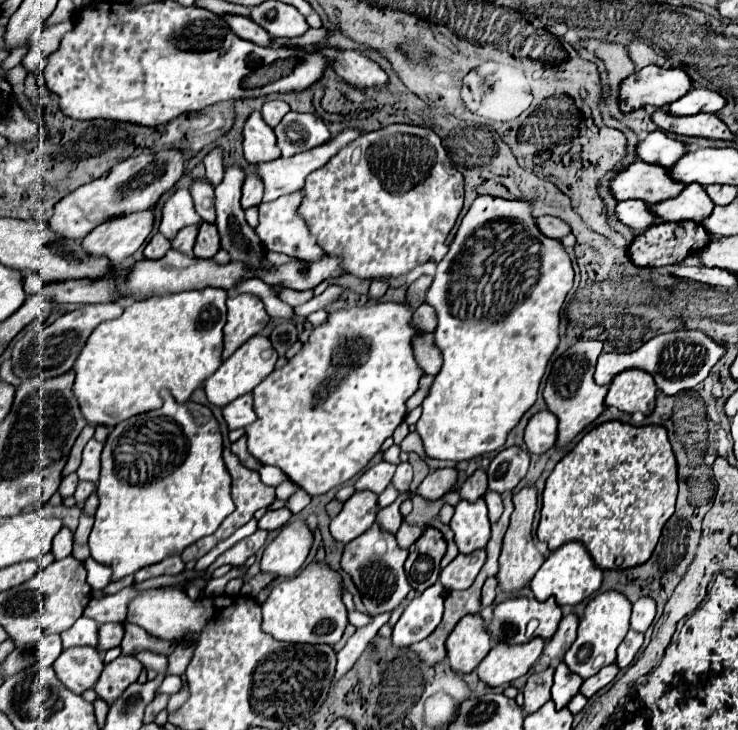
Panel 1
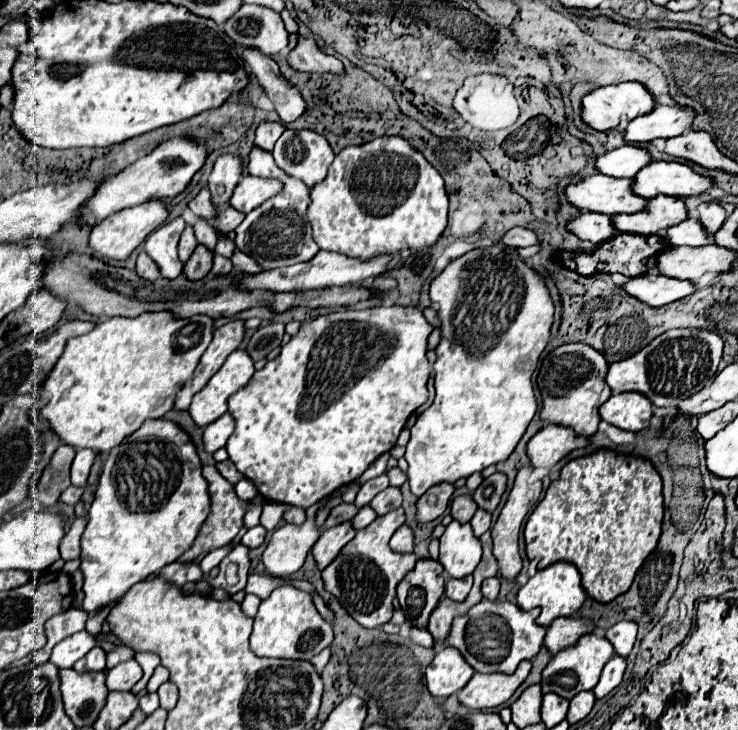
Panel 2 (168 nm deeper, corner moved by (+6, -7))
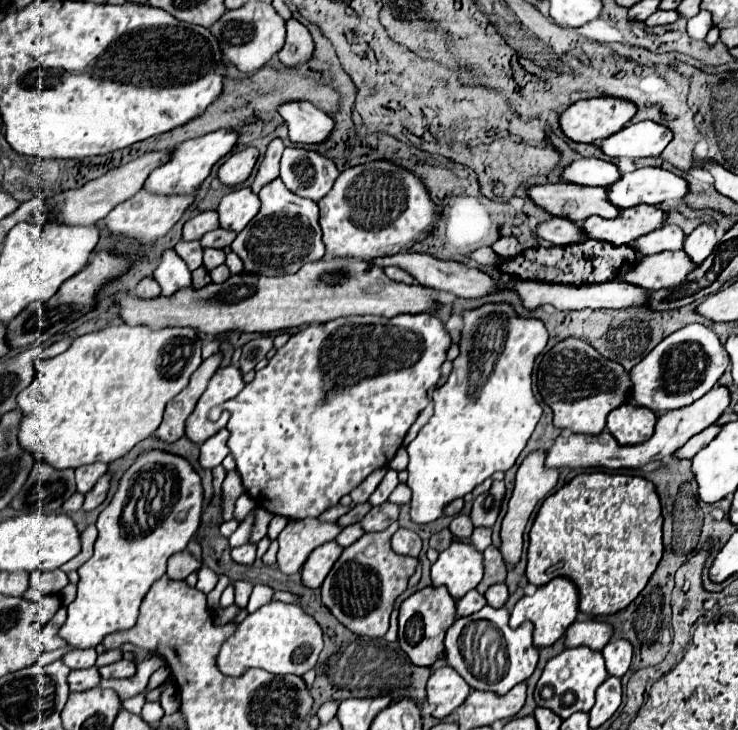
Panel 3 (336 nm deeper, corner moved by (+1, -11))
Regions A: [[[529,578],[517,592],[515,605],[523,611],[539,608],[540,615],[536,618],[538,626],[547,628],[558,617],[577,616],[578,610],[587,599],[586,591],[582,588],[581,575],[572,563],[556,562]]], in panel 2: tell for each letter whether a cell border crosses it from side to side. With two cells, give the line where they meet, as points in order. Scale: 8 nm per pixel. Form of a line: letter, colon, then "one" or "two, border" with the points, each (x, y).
A: one

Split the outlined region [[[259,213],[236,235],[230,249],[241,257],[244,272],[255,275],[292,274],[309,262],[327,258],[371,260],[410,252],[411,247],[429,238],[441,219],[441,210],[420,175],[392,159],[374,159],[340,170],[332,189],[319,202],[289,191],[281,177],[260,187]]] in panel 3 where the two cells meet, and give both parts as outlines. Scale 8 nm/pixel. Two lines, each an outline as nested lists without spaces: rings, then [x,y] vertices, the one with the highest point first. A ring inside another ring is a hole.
[[[374,159],[340,170],[332,189],[318,202],[319,225],[327,258],[371,260],[410,252],[411,247],[429,238],[441,219],[441,210],[420,175],[392,159]]]
[[[281,177],[260,187],[259,213],[236,235],[230,249],[241,257],[244,272],[255,275],[280,276],[292,274],[309,262],[325,259],[322,229],[318,219],[318,202],[289,191]]]

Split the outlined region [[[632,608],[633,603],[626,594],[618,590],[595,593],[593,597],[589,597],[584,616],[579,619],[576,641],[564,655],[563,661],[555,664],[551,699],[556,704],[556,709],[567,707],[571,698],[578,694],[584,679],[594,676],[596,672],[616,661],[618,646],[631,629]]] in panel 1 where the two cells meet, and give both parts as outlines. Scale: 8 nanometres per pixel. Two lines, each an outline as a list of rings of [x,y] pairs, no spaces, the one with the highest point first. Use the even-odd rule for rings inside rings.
[[[610,590],[602,593],[595,593],[589,597],[588,605],[585,606],[584,616],[579,619],[577,638],[566,655],[563,662],[567,664],[570,671],[582,679],[594,676],[608,664],[616,661],[618,646],[626,637],[630,628],[630,617],[633,603],[626,594],[618,590]]]
[[[563,661],[556,662],[551,688],[551,699],[556,704],[556,709],[567,707],[571,698],[578,694],[583,682],[584,679],[570,671]]]

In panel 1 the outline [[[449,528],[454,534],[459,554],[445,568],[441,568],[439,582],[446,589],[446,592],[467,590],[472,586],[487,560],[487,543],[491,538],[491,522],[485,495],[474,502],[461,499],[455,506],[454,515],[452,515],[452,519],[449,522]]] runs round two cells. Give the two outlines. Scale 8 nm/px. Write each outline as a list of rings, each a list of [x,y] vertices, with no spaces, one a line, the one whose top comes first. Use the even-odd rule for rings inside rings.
[[[485,495],[474,502],[461,499],[449,522],[459,553],[470,555],[487,547],[491,538],[491,522]]]
[[[487,547],[480,548],[470,555],[459,553],[445,568],[441,568],[439,582],[446,592],[467,590],[472,586],[486,560]]]

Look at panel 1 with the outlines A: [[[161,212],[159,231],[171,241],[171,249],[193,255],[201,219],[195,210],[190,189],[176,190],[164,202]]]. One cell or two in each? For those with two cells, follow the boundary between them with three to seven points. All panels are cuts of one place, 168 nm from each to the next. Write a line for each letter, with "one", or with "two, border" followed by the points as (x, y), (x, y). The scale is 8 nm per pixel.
A: two, border (198, 225), (195, 223), (186, 225), (171, 240)

